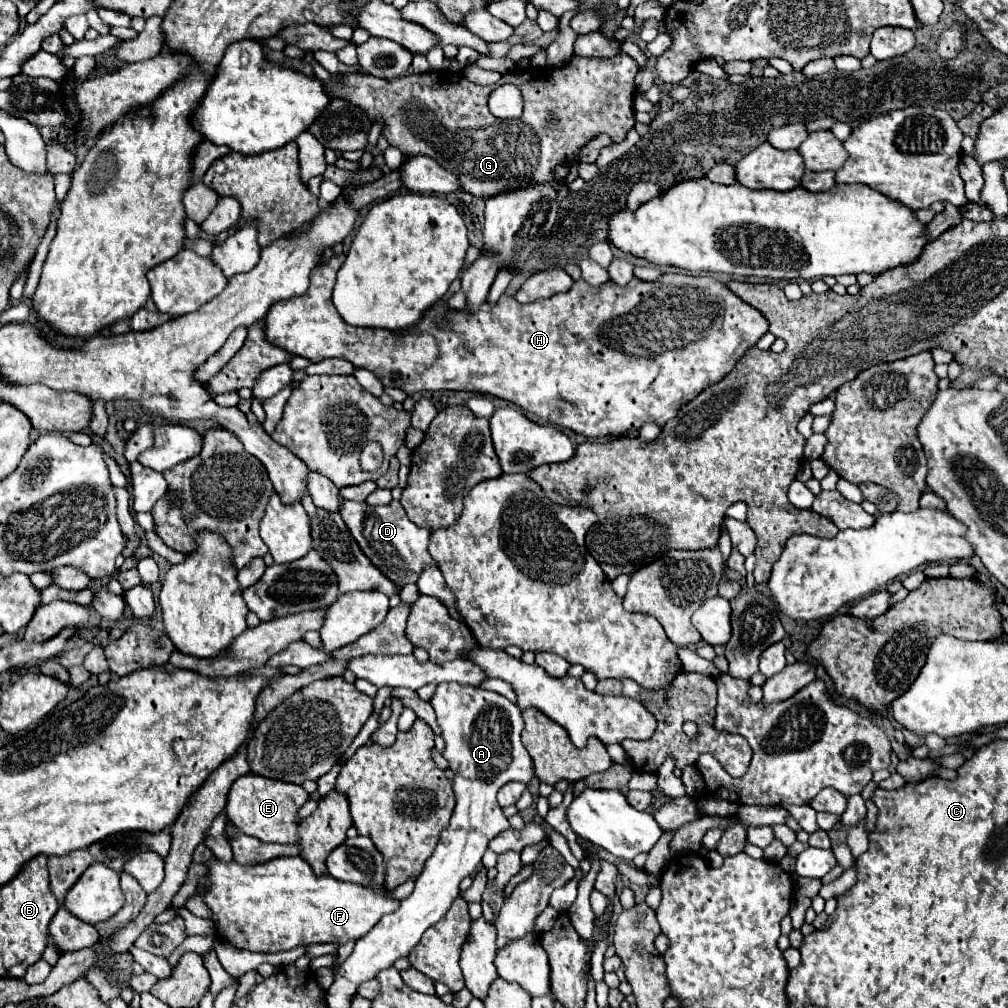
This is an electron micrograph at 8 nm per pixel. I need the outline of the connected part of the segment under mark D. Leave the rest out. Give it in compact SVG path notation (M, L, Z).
M341 499L341 509L339 509L343 521L347 523L351 535L357 539L365 555L385 573L393 583L407 585L415 583L421 569L427 563L433 563L427 543L429 543L429 529L417 527L411 523L405 515L405 509L401 509L399 501L391 501L385 507L373 507L367 505L365 501L345 501Z

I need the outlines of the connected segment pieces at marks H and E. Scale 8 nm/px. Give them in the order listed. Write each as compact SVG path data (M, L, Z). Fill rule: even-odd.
M345 253L333 255L327 261L319 257L317 267L311 271L307 293L287 301L277 301L269 307L263 319L269 343L313 363L327 357L347 359L355 367L375 373L385 387L403 389L407 395L447 389L489 393L515 403L545 421L595 439L633 435L645 423L657 423L663 427L703 389L721 381L721 377L735 367L739 357L755 347L759 337L769 331L767 319L755 307L731 293L721 281L713 277L665 273L651 283L635 277L629 285L607 281L605 285L591 287L579 279L567 293L557 293L549 299L537 299L527 305L501 295L495 307L483 303L475 313L469 309L451 309L441 301L425 313L425 319L421 319L421 331L389 333L387 329L347 325L337 313L331 301L331 291L335 285L335 273L343 261Z
M247 773L233 783L225 809L229 821L237 825L237 829L243 831L245 835L253 835L265 843L299 845L301 857L311 863L313 872L319 876L327 871L326 859L329 853L345 841L345 833L353 823L345 793L339 793L337 789L331 791L329 795L319 799L315 813L311 813L305 819L299 819L298 811L301 805L305 805L307 799L309 793L301 785ZM297 820L300 822L297 823Z

